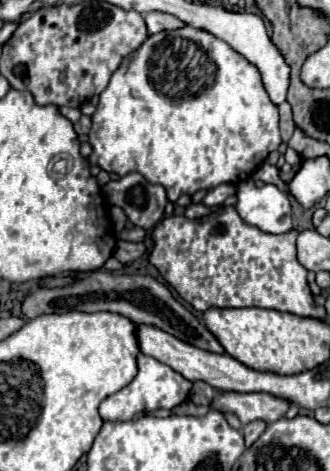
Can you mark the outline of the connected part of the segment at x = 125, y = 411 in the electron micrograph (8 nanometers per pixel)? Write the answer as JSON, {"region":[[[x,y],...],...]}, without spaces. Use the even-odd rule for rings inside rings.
{"region":[[[139,354],[137,356],[137,376],[123,390],[105,398],[99,406],[99,414],[103,422],[123,422],[123,420],[131,420],[135,414],[141,414],[141,412],[153,412],[159,408],[171,410],[173,406],[187,400],[189,390],[191,390],[191,382],[183,378],[179,372],[175,372],[173,368],[169,368],[167,364],[151,356]]]}

